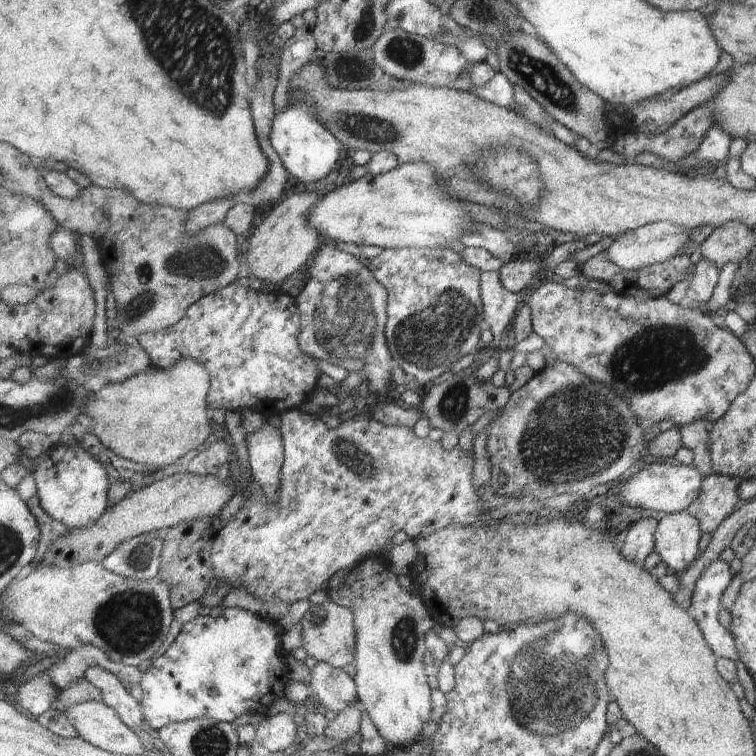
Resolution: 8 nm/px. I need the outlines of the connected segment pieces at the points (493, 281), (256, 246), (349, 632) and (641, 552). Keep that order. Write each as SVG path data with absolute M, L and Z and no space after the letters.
M498 271L481 272L480 285L484 300L485 327L490 330L492 341L498 344L501 332L509 324L517 308L517 298L501 285Z
M305 188L305 192L295 193L269 208L265 219L249 239L247 255L243 261L245 271L263 280L266 285L281 286L292 274L307 269L311 258L325 243L318 230L308 223L308 212L323 196L325 194L317 195Z
M329 600L310 605L299 622L302 624L302 647L317 661L345 668L356 659L356 618L353 610Z
M643 518L623 530L619 540L619 550L627 560L641 564L648 554L653 553L654 538L652 534L657 523L658 521L653 518Z

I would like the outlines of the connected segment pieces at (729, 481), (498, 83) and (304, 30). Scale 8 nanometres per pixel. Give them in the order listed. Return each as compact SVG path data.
M717 474L701 479L694 499L685 509L697 520L700 532L713 532L734 511L740 481L735 477Z
M470 66L465 68L465 71L461 71L460 78L467 78L471 82L471 88L469 92L475 93L478 97L481 97L487 102L509 109L509 106L514 105L513 102L513 89L510 82L501 73L497 72L493 75L493 78L489 82L485 83L485 86L479 88L473 84L470 78Z
M307 25L296 29L293 36L289 40L285 40L277 69L277 86L273 92L275 115L282 112L287 103L290 78L309 61L316 59L317 52L315 36Z

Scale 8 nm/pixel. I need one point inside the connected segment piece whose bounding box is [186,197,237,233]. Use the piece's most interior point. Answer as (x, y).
(213, 212)

